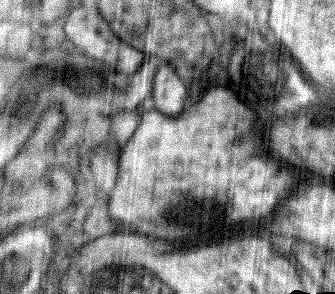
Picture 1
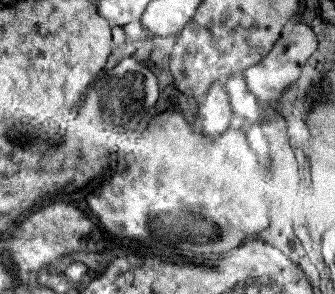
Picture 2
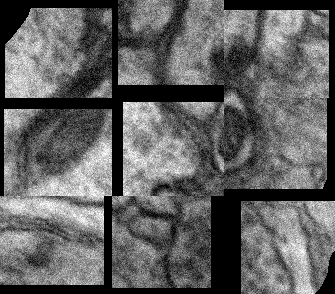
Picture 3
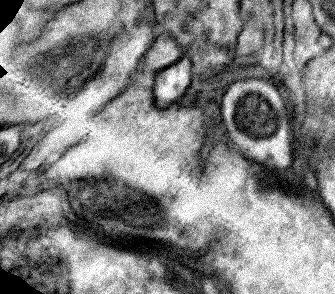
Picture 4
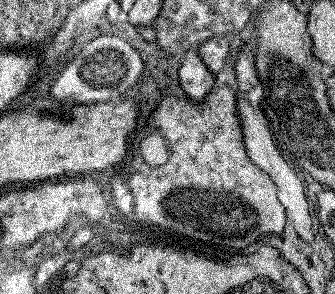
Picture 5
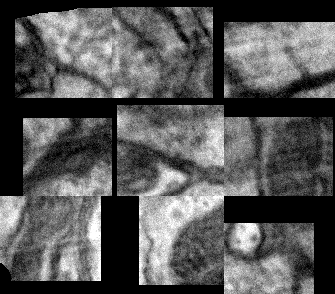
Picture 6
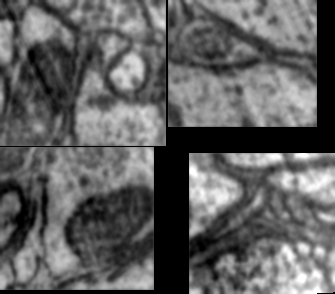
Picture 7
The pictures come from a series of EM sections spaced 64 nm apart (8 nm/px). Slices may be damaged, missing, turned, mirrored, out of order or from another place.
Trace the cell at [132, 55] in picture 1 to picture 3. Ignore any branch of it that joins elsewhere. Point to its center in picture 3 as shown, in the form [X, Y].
[142, 262]

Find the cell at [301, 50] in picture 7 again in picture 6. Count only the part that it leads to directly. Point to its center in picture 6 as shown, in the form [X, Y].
[217, 140]

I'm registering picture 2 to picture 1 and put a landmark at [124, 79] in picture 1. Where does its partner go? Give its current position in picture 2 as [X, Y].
[260, 96]

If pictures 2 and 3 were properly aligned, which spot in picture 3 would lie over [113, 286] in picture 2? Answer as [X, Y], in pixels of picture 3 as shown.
[69, 38]

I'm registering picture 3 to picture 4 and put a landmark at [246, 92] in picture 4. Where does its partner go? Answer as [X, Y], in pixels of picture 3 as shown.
[224, 160]

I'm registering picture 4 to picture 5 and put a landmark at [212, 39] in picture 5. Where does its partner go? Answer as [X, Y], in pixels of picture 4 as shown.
[176, 38]

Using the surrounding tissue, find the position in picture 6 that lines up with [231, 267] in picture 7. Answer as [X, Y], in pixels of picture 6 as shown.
[74, 193]

